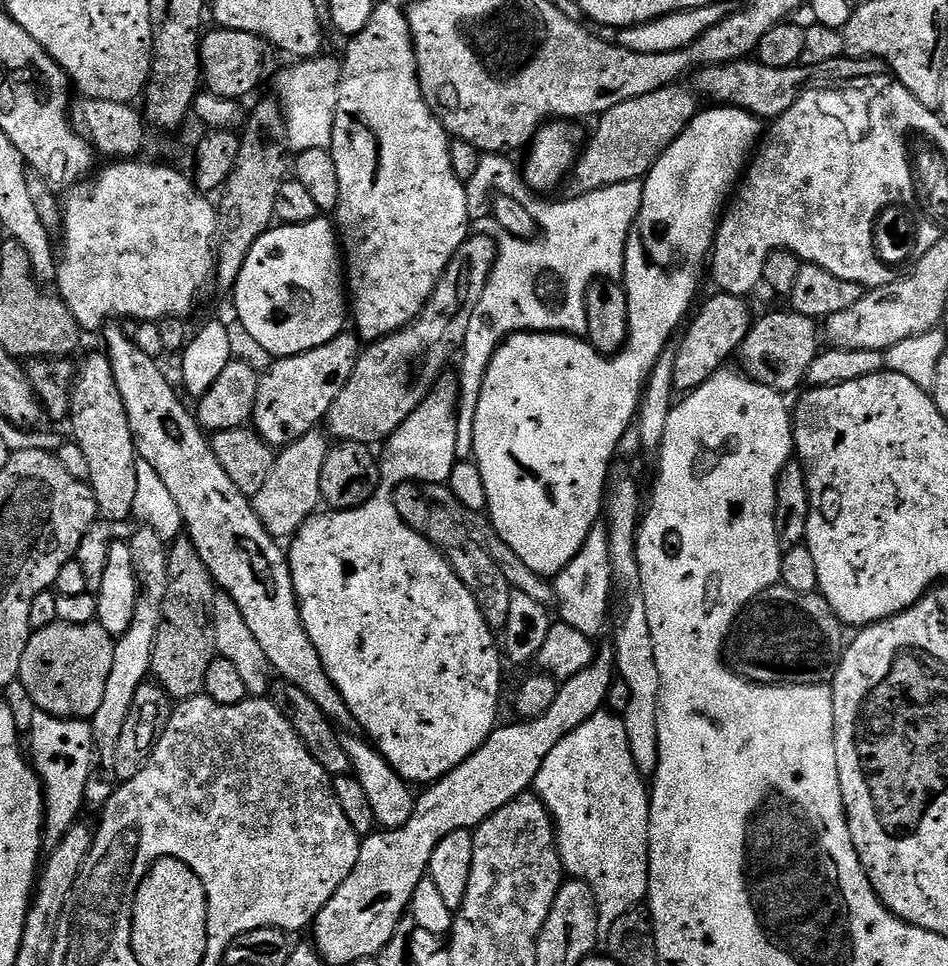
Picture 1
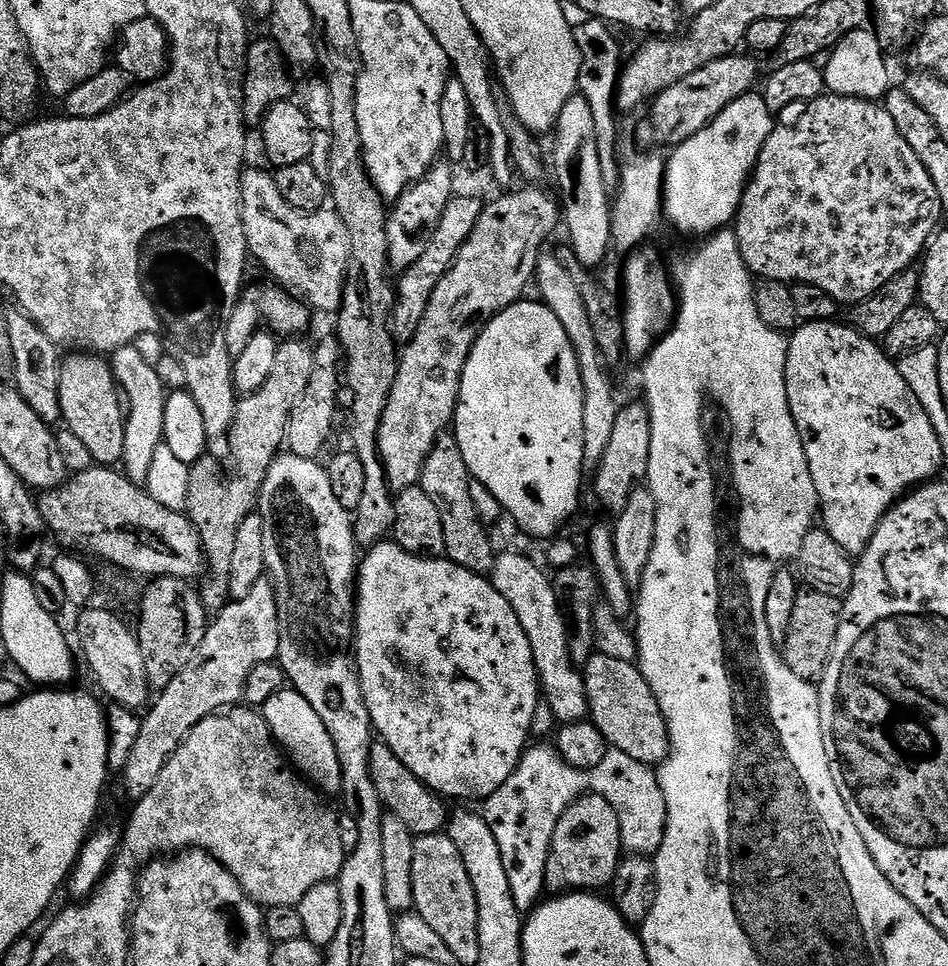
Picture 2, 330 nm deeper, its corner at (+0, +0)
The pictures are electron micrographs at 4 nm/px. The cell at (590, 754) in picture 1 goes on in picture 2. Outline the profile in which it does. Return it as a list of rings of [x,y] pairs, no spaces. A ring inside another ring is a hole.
[[[544,742],[529,747],[521,756],[514,774],[494,790],[488,799],[483,801],[482,815],[498,842],[498,850],[502,852],[502,866],[506,866],[506,878],[510,882],[510,894],[513,895],[514,906],[521,914],[531,913],[541,899],[540,892],[544,886],[544,858],[549,842],[556,829],[556,824],[562,818],[564,811],[581,796],[589,794],[606,798],[610,806],[614,806],[614,814],[618,814],[620,827],[620,843],[623,851],[628,854],[651,857],[662,844],[664,837],[664,795],[660,786],[659,775],[647,768],[645,761],[639,756],[622,754],[615,750],[608,750],[602,762],[594,769],[584,771],[575,769],[560,757],[555,747],[544,745]]]

